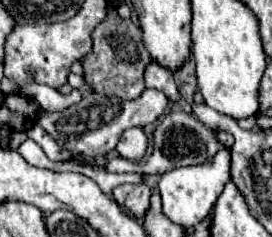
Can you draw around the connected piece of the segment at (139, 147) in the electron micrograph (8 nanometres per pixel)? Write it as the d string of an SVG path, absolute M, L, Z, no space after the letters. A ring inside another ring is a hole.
M132 127L124 131L116 151L120 153L120 157L128 161L140 161L146 153L146 147L148 147L148 135L142 131L142 127Z

